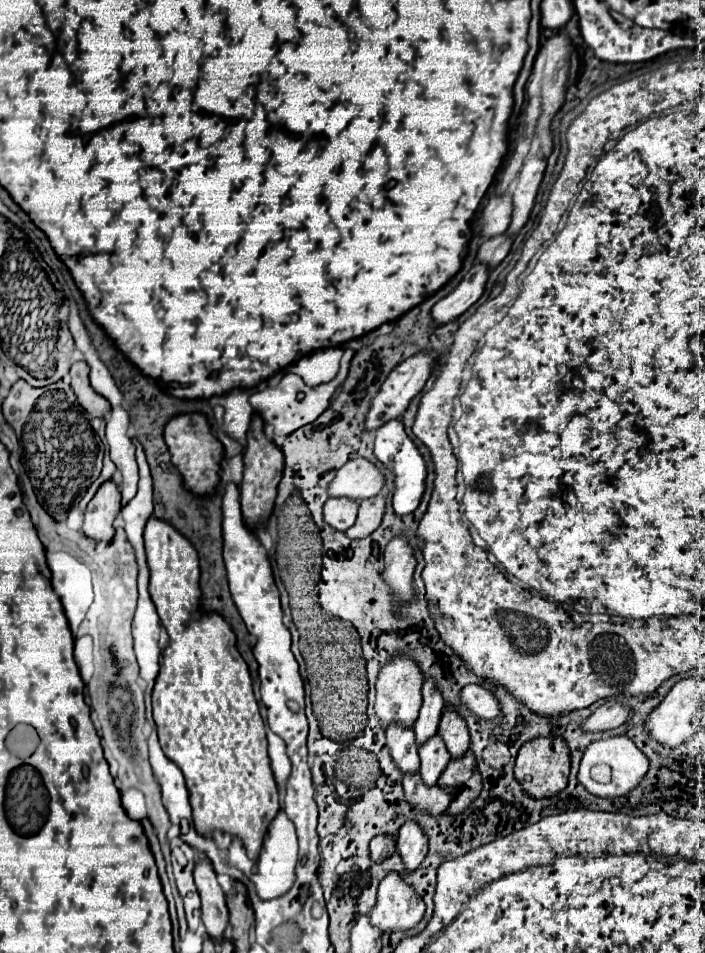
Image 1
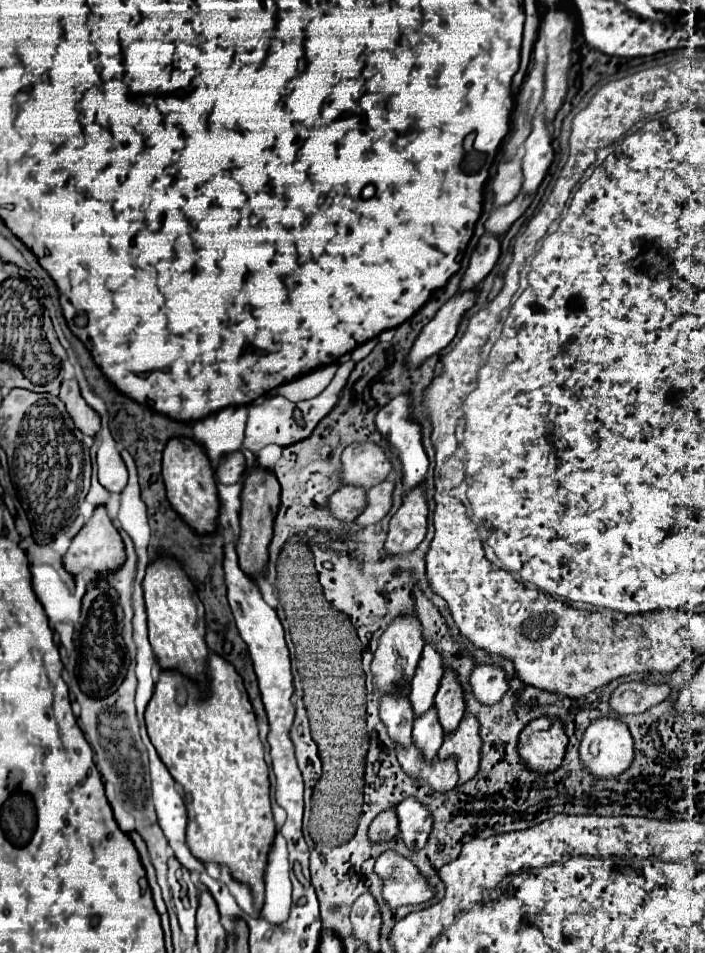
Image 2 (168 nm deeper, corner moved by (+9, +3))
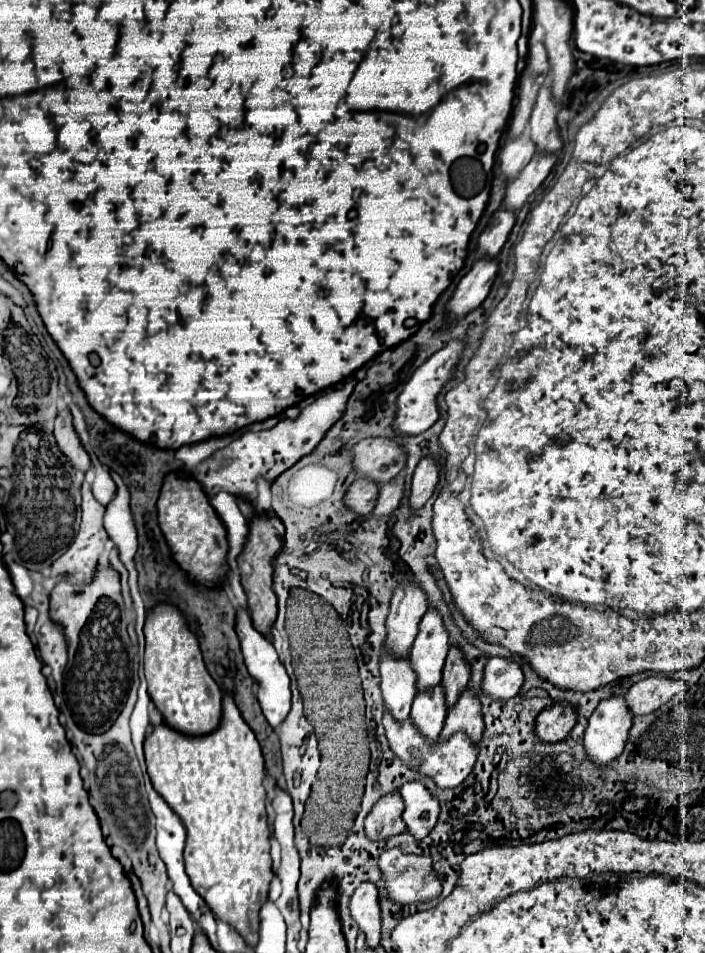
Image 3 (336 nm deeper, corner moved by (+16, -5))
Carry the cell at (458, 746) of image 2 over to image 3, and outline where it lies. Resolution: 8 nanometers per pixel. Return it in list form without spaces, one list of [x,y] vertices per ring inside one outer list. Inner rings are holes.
[[[464,689],[460,693],[458,701],[448,709],[448,717],[446,717],[446,725],[440,733],[440,741],[444,741],[446,737],[450,737],[458,731],[468,733],[468,737],[472,741],[480,741],[480,737],[484,733],[484,717],[480,713],[480,701],[468,689]]]

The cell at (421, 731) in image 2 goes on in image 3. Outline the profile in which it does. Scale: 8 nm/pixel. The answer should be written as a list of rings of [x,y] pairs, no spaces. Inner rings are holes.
[[[434,685],[432,689],[420,691],[412,703],[412,721],[418,727],[418,731],[434,741],[442,727],[444,727],[444,719],[448,713],[448,705],[446,705],[446,695],[442,685]]]

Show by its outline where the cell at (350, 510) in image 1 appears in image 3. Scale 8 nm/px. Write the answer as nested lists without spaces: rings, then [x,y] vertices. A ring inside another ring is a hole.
[[[358,477],[352,487],[346,493],[346,505],[356,511],[358,515],[368,515],[376,507],[376,497],[378,497],[378,485],[376,481],[368,481],[364,477]]]

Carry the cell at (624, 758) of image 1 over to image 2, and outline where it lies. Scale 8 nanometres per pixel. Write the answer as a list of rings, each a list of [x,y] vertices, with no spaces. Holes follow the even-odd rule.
[[[601,717],[593,721],[581,739],[579,759],[583,769],[587,769],[587,773],[591,773],[593,777],[599,777],[599,779],[619,777],[623,771],[629,769],[633,761],[633,739],[627,725],[615,717]]]

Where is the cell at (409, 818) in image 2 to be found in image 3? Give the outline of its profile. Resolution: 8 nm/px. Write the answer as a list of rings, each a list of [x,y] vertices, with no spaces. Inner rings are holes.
[[[420,781],[404,783],[400,787],[400,795],[406,803],[402,819],[408,827],[408,833],[412,833],[416,839],[424,839],[436,825],[440,813],[438,799]]]

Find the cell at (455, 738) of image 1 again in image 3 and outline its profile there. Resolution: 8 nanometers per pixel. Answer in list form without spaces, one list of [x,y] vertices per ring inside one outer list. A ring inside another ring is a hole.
[[[452,645],[448,651],[448,657],[446,657],[444,673],[442,673],[442,687],[446,691],[448,705],[456,703],[460,693],[466,689],[468,679],[470,679],[470,665],[468,665],[464,653]]]

